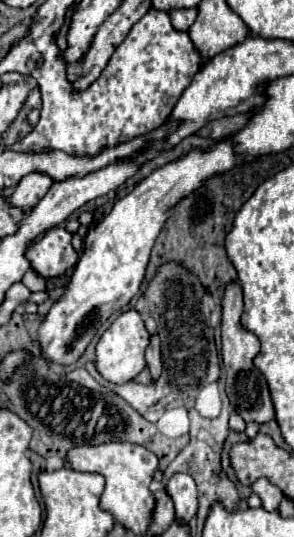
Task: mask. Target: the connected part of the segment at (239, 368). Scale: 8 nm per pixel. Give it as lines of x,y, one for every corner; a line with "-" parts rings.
230,284
226,288
224,300
222,300
222,358
224,358
224,368
226,368
226,394
232,402
232,406
236,408
236,412
246,422
266,424
266,422
274,420
274,404
270,398
266,378
252,362
260,352
260,340
256,334
248,332
242,326
242,322
240,322
242,312
244,312
242,288
238,284

